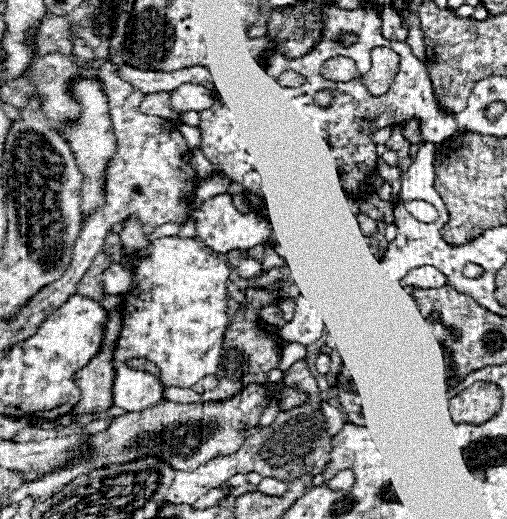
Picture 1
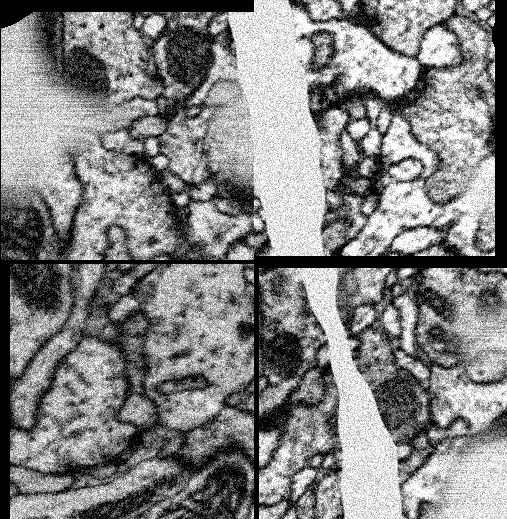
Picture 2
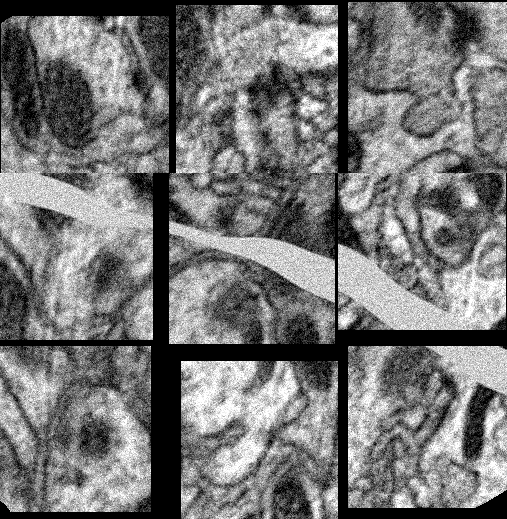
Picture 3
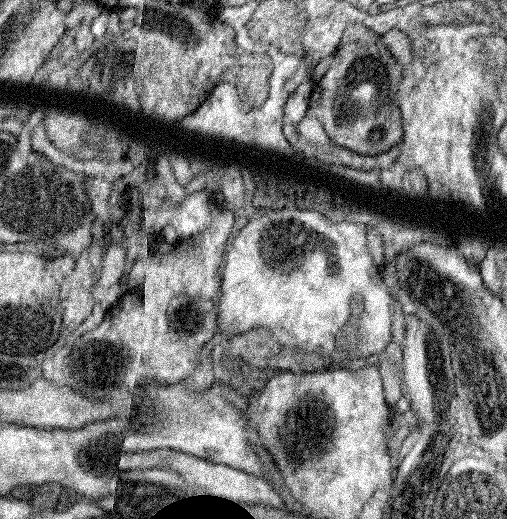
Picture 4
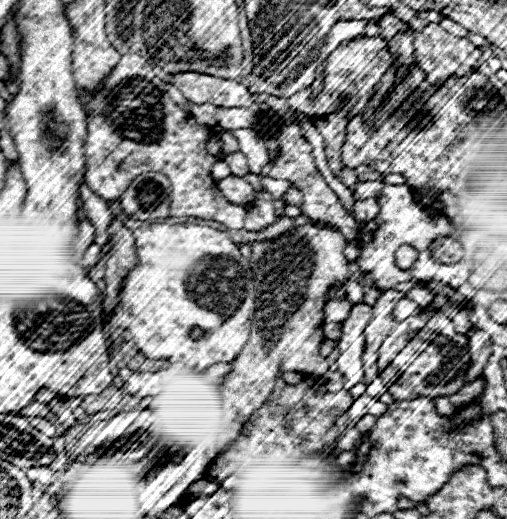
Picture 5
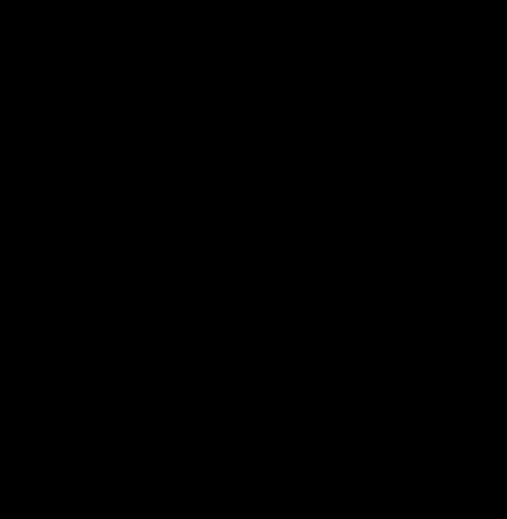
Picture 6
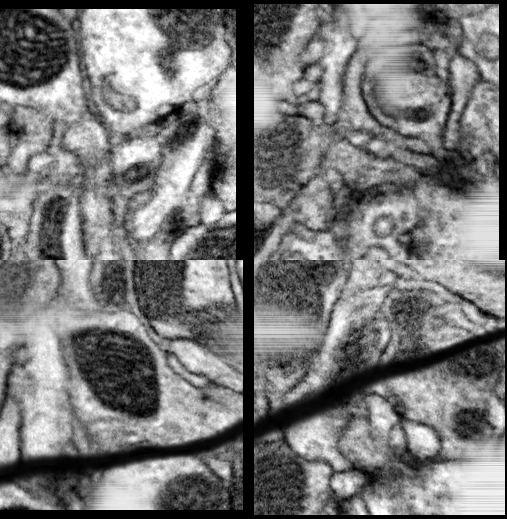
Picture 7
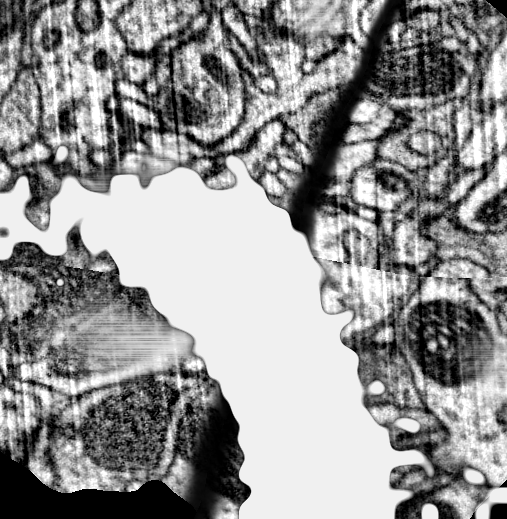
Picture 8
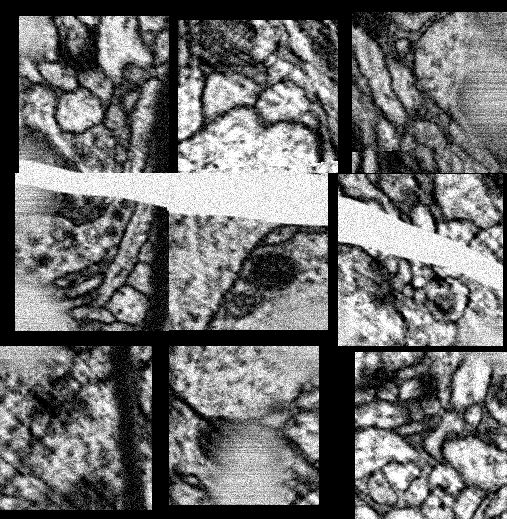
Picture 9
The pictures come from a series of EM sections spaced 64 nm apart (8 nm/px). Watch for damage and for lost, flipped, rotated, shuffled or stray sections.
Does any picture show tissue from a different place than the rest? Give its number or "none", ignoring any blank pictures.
9

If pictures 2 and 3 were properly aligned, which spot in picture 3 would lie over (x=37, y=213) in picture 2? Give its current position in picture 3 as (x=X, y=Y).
(x=18, y=282)

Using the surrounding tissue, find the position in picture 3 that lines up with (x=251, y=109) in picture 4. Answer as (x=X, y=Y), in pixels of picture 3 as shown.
(x=410, y=130)

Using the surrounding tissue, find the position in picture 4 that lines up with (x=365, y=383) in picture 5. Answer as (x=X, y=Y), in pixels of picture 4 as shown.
(x=379, y=172)

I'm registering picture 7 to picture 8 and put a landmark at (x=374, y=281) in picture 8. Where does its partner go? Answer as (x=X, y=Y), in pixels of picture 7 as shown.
(x=113, y=52)

